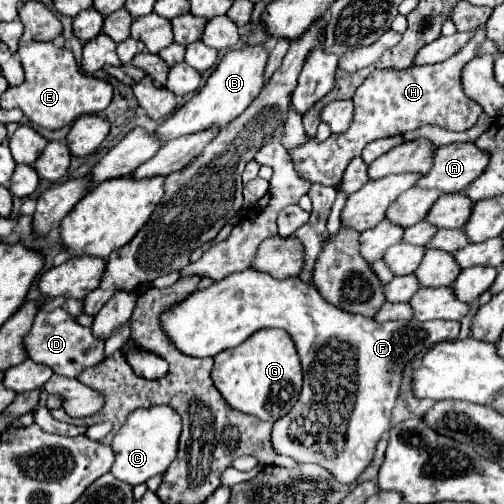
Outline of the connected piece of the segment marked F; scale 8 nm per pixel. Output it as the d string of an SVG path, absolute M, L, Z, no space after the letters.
M246 269L246 271L238 271L238 273L232 273L228 275L226 279L222 279L220 283L212 283L210 287L206 289L196 289L192 295L188 295L188 299L182 299L180 303L174 303L170 307L164 309L164 313L160 315L160 327L164 331L164 335L168 335L168 339L176 345L176 349L180 349L184 355L190 355L190 357L214 357L218 355L220 351L224 349L232 349L236 345L240 345L242 341L248 339L248 335L252 335L254 331L258 329L264 329L264 327L278 327L278 329L284 329L294 345L296 345L296 351L300 355L300 363L302 363L302 373L304 373L304 387L302 387L302 393L296 401L296 405L292 407L292 411L288 415L284 415L282 419L278 419L274 423L274 429L272 429L272 443L274 443L274 449L280 453L280 455L288 455L292 457L294 461L298 463L318 463L322 465L324 469L328 469L340 483L352 483L360 471L364 471L368 467L368 463L372 461L372 455L374 455L374 447L380 439L380 435L384 431L390 431L390 413L392 413L392 407L396 403L396 397L398 397L398 385L400 385L400 379L402 379L402 367L412 361L418 353L424 353L426 349L430 349L432 345L440 343L440 341L450 341L450 339L456 339L458 333L460 333L460 321L416 321L416 319L410 319L410 321L388 321L388 323L376 323L374 319L368 319L368 317L362 317L362 315L350 315L350 313L344 313L340 311L338 307L326 303L320 293L316 291L316 287L310 283L302 283L298 277L288 277L288 279L272 279L270 275L266 273L260 273L260 271L254 271L254 269Z

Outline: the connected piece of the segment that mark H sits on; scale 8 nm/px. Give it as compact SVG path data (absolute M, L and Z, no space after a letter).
M482 25L474 29L474 37L456 55L452 55L442 63L412 67L404 71L390 71L390 69L372 71L372 75L368 75L368 79L358 87L352 99L356 115L350 129L344 135L332 135L324 143L316 143L314 139L310 139L302 147L290 151L300 175L310 183L336 187L348 163L354 157L358 157L370 141L404 135L420 129L422 125L436 125L446 131L470 129L476 123L478 115L482 113L482 107L474 103L470 97L466 97L466 93L462 91L460 73L464 63L476 57L480 43L484 41L486 41L486 31Z

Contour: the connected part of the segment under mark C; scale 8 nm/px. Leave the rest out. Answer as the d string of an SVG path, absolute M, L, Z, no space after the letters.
M154 405L148 409L134 409L124 427L112 439L114 465L112 475L124 483L140 485L154 475L162 475L178 451L178 437L182 431L180 415L168 405Z

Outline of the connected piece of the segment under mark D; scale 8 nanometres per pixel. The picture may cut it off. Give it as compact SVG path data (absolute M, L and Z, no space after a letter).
M56 307L46 311L38 309L30 333L24 337L24 351L28 359L50 367L54 373L64 377L76 377L82 369L94 367L104 361L104 341L96 339L88 327L82 327L74 321L70 313Z

